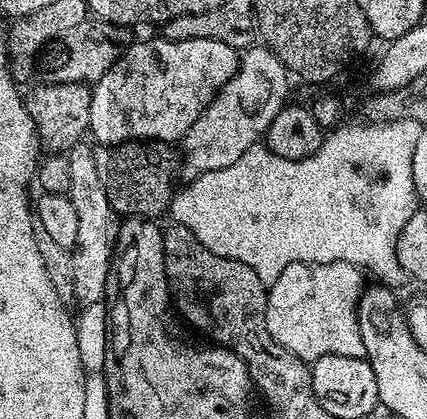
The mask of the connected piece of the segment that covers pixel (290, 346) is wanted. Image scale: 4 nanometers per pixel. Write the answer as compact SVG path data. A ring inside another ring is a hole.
M293 263L276 277L266 296L266 332L297 359L313 361L325 355L365 359L360 337L358 299L362 296L363 268L355 263Z

